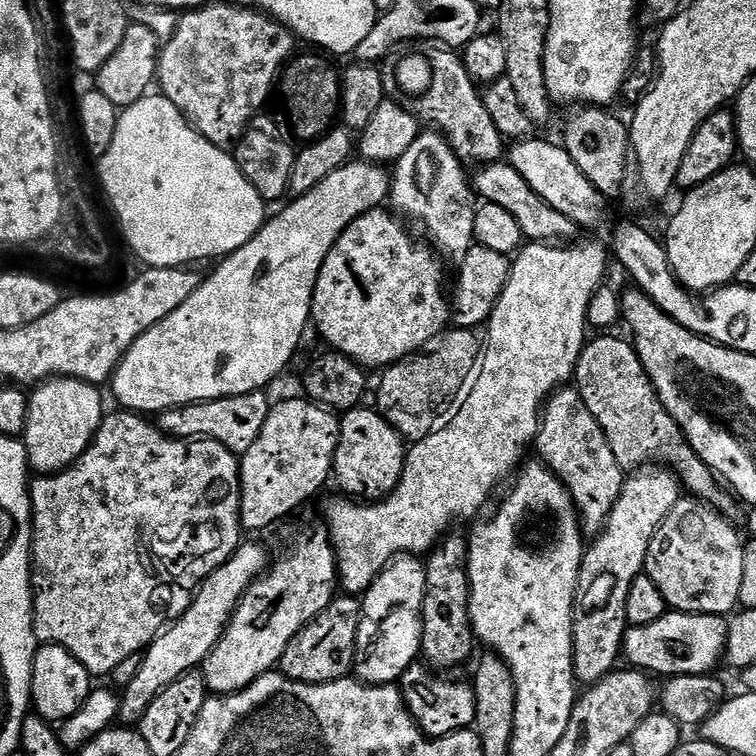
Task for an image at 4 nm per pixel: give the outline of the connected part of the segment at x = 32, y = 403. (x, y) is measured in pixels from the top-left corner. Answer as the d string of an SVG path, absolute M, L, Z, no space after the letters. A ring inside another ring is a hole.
M49 378L31 389L22 439L33 473L62 472L90 447L106 415L100 392L97 385L67 378Z

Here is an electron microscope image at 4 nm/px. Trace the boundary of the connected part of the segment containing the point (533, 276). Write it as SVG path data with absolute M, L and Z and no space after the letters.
M592 240L586 241L585 244L580 243L576 242L571 246L553 246L551 244L532 242L527 246L521 247L518 255L511 261L512 273L506 282L506 290L502 290L502 298L498 298L498 306L494 310L491 320L486 325L488 340L486 336L486 343L482 348L480 373L478 374L478 382L474 382L474 391L470 393L470 398L466 398L466 406L462 406L462 410L458 410L458 418L454 418L442 430L438 430L426 438L415 441L407 449L402 478L398 482L396 489L379 502L357 502L352 498L339 498L340 500L328 500L325 502L324 516L328 519L326 527L329 536L332 538L332 547L336 550L338 580L345 593L363 594L367 592L371 584L378 578L380 572L401 554L427 554L431 552L444 539L449 529L451 529L448 527L451 526L452 520L458 519L459 516L464 520L468 520L471 516L478 515L483 510L484 503L491 498L496 484L502 483L508 475L509 479L521 467L522 461L525 459L525 457L523 458L524 451L527 448L529 451L533 447L536 431L540 429L542 405L557 388L567 385L576 375L576 364L580 361L580 355L586 343L584 332L587 333L589 331L588 307L590 306L590 298L605 283L604 275L608 272L608 260L610 264L609 249L605 245L603 248L602 245L595 244Z

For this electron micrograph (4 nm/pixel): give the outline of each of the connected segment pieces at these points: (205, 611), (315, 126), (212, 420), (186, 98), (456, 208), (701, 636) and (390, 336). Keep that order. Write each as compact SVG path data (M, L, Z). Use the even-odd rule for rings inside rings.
M241 543L236 549L236 553L229 558L225 564L218 566L218 570L214 570L214 574L210 574L204 579L203 584L195 589L192 605L185 610L180 616L180 621L171 628L165 627L160 635L148 645L143 653L144 661L138 670L138 674L134 674L134 682L130 682L119 693L120 697L120 714L119 723L124 726L139 725L141 718L146 714L146 710L150 706L150 702L154 702L154 698L158 698L158 694L162 690L166 690L166 686L170 686L170 682L174 682L178 678L182 678L193 670L199 669L204 663L206 657L214 650L216 643L223 638L224 630L232 621L234 610L238 606L238 602L246 594L246 590L260 576L263 576L270 564L270 556L264 553L264 548L260 544Z
M297 55L283 69L278 80L278 88L284 91L284 104L288 107L288 120L292 123L291 135L300 142L311 142L323 136L337 123L340 111L341 73L323 55ZM296 60L296 61L295 61ZM296 136L297 137L296 137Z
M258 391L241 396L227 396L221 400L203 400L200 404L183 404L180 408L167 408L159 413L158 427L164 435L176 440L213 440L228 447L235 454L243 454L246 450L250 450L250 446L254 446L254 438L262 434L262 425L266 423L270 400L267 400L264 395L263 391Z
M205 3L203 8L185 11L180 16L172 37L163 41L160 49L160 65L156 67L159 91L174 102L192 127L197 128L210 142L227 149L235 145L250 121L261 115L264 103L277 83L282 69L293 55L294 37L274 17L255 8L241 8L239 3Z
M424 130L414 146L410 146L410 150L396 161L390 176L391 207L401 217L424 224L431 247L443 259L445 256L452 262L461 260L474 243L474 214L478 197L469 173L464 173L463 167L461 157L450 147L447 138L435 130Z
M669 611L650 626L629 627L624 633L623 659L629 660L633 669L655 674L660 678L673 676L703 676L721 663L728 620L722 616L698 616L690 612Z
M379 207L362 214L340 235L338 242L334 242L330 254L326 254L326 262L322 262L322 270L318 274L318 282L314 286L314 294L312 295L310 320L319 332L319 339L323 342L325 340L329 349L348 356L365 370L373 370L372 368L383 370L408 356L415 356L417 352L427 349L450 324L450 296L447 291L444 293L444 276L440 273L439 266L436 265L436 260L438 261L437 253L427 243L424 243L425 245L419 244L408 233L407 226L409 227L409 225L399 215L393 214L391 211L388 211L389 213L384 211L383 207Z

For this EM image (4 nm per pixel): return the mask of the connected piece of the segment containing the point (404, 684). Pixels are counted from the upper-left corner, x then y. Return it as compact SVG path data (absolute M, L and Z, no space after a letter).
M417 662L400 675L398 687L414 722L424 735L437 740L461 730L468 730L476 723L476 695L471 683L459 684L456 680L443 680L423 662Z

